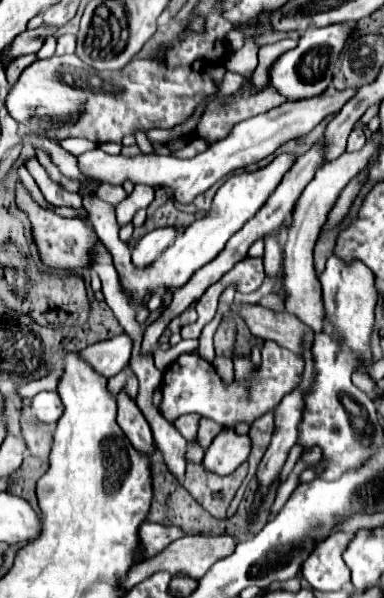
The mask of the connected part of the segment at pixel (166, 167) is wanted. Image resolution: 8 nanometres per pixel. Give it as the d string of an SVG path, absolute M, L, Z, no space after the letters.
M329 86L325 92L321 92L317 96L311 96L305 100L295 100L295 102L285 102L285 104L281 104L281 106L277 106L265 114L259 114L255 118L249 118L249 120L235 124L235 128L231 130L231 134L227 138L215 142L213 148L207 148L203 154L197 154L189 160L179 160L173 156L133 156L133 158L123 156L123 154L111 156L111 154L105 154L103 150L95 148L95 150L89 150L85 154L79 154L77 164L81 164L81 172L85 172L85 176L93 176L101 182L123 184L125 180L133 180L135 184L171 186L175 192L175 198L179 202L187 204L187 202L193 202L193 198L197 194L211 188L223 176L267 158L287 140L309 134L325 116L339 112L341 106L353 94L355 94L355 90L339 92L339 90Z

